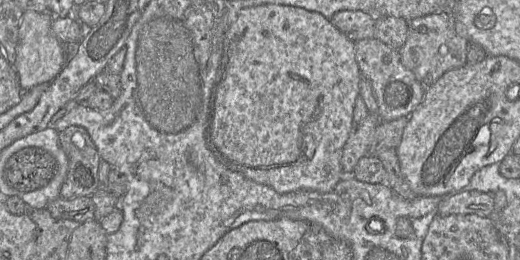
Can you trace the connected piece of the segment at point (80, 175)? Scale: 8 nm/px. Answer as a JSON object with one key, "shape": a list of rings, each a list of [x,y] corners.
{"shape":[[[69,126],[59,132],[59,143],[68,159],[68,172],[60,197],[73,199],[91,196],[101,187],[101,157],[88,131],[82,126]]]}

